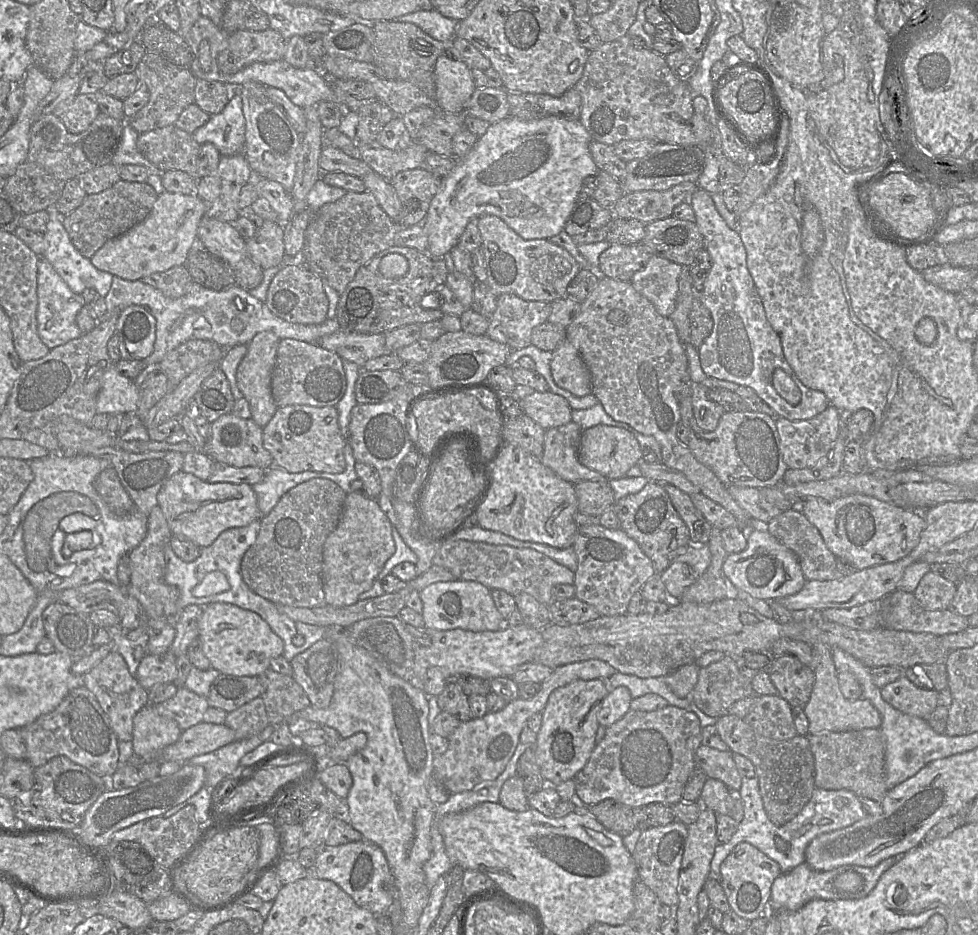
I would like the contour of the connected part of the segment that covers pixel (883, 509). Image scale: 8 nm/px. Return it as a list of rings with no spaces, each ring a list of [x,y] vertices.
[[[863,494],[846,495],[835,500],[807,497],[803,513],[819,530],[826,546],[853,570],[895,562],[907,556],[919,543],[926,527],[921,512]]]

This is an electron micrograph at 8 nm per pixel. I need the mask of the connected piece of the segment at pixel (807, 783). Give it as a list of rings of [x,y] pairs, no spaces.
[[[733,714],[717,718],[715,726],[730,751],[745,756],[754,765],[759,791],[770,821],[781,826],[792,820],[808,803],[816,788],[814,757],[807,736],[798,734],[788,740],[767,738],[756,732],[743,718]]]

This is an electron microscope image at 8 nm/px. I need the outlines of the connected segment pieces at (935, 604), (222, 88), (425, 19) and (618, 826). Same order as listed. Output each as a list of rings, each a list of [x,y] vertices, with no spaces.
[[[927,572],[913,592],[925,610],[945,610],[951,604],[957,585],[939,574]]]
[[[196,79],[194,103],[209,115],[220,113],[231,95],[231,88],[224,83]]]
[[[436,9],[421,10],[393,19],[396,22],[412,23],[430,37],[443,43],[451,43],[455,37],[458,21],[447,18]]]
[[[612,799],[587,806],[587,813],[595,817],[608,831],[621,837],[629,835],[636,828],[633,808]]]

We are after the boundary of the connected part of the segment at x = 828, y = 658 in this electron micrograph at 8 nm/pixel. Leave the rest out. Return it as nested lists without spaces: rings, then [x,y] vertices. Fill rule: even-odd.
[[[823,643],[811,645],[811,669],[815,681],[809,702],[803,707],[808,719],[808,735],[823,732],[844,732],[866,728],[880,728],[882,718],[872,703],[864,698],[849,700],[839,688],[837,671],[832,659],[832,648]]]

